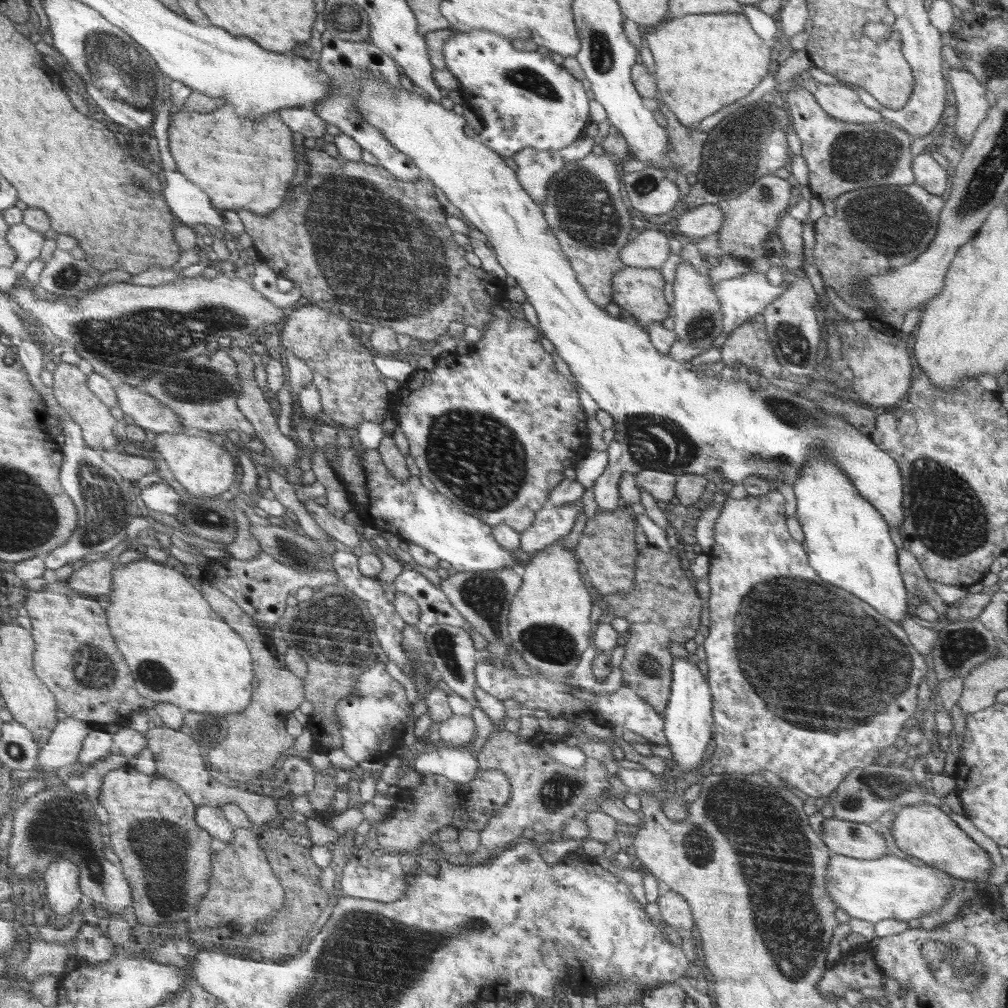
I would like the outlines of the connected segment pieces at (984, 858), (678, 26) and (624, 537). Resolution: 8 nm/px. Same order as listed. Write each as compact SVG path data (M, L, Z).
M920 803L901 807L892 821L890 831L896 846L903 853L954 878L981 884L992 875L994 865L986 851L969 838L936 804Z
M692 14L667 19L643 32L655 60L658 98L683 125L694 126L740 98L767 76L770 48L754 32L745 14Z
M622 506L611 511L597 511L582 531L575 553L581 558L584 572L592 586L605 598L633 588L636 580L636 522L622 512Z

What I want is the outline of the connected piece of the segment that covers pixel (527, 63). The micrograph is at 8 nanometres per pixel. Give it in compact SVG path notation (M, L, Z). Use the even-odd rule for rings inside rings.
M472 29L469 31L453 31L453 35L443 44L447 69L459 82L458 90L464 98L464 105L480 114L483 130L478 140L490 149L512 158L526 147L538 151L558 151L566 149L584 136L584 128L588 126L588 94L582 82L570 76L560 65L554 64L549 55L539 51L524 51L514 48L509 38L494 31Z

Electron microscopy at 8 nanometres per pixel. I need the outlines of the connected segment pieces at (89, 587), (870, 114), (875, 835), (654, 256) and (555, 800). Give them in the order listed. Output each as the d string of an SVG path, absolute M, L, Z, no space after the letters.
M112 557L102 558L76 569L66 581L78 594L105 598L113 589L114 569Z
M819 83L813 92L817 102L834 118L844 122L870 123L880 122L883 116L874 108L860 101L858 93L842 84L826 85Z
M832 817L825 819L820 834L826 847L835 855L860 860L876 860L889 855L883 834L864 823Z
M644 226L632 242L620 250L620 259L625 266L642 269L659 269L671 253L669 234L661 228Z
M506 729L492 732L477 757L478 766L482 770L501 769L506 778L509 778L513 791L512 797L509 798L505 806L494 813L489 820L489 825L480 831L480 845L482 845L484 852L491 852L493 854L494 852L507 849L512 841L522 836L524 830L532 828L536 822L543 824L547 831L562 830L567 820L574 819L574 814L578 810L583 810L585 802L588 802L588 800L592 802L592 800L596 800L598 797L606 794L610 774L599 760L587 758L580 768L570 768L550 758L549 754L546 754L541 749L541 744L539 746L530 746L530 744L524 744L524 741L526 740L518 742L516 733Z

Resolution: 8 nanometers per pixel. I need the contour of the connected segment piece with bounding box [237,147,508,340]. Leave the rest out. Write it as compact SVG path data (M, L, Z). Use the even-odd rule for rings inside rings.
M319 147L307 150L306 155L309 163L308 180L294 186L294 190L290 190L290 198L286 198L282 208L278 206L277 209L266 214L256 214L248 209L237 211L242 224L244 224L245 232L252 238L255 250L260 254L261 260L269 266L271 274L291 280L302 290L304 300L316 303L320 303L322 300L330 302L332 306L335 306L335 311L350 318L351 321L366 322L366 324L374 325L376 329L388 327L396 334L408 334L420 340L437 339L440 334L448 331L450 322L462 322L466 327L475 326L482 331L488 326L488 323L494 317L489 309L495 304L502 304L506 300L505 290L508 288L508 284L499 278L491 278L484 269L474 268L466 261L466 251L452 240L452 232L449 228L446 228L445 211L434 196L434 183L431 180L418 179L417 181L406 182L396 178L383 166L370 165L362 160L345 160L341 155L334 158L325 154Z

